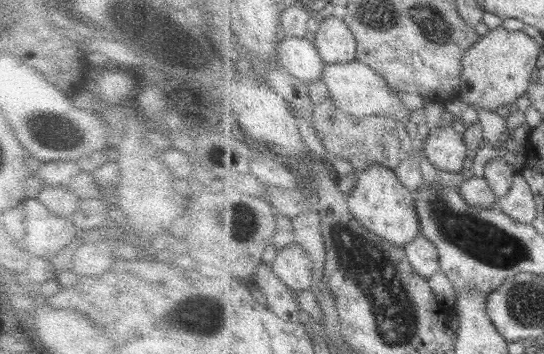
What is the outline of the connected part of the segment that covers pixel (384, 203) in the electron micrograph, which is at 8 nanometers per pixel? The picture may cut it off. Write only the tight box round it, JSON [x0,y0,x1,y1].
[348,163,422,248]

